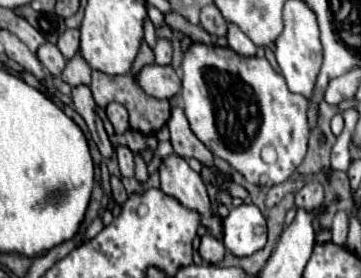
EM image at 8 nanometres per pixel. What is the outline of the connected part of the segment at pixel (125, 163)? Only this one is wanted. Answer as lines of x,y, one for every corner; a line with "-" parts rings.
118,146
116,148
118,154
118,166
122,176
134,176
134,160
132,160
132,150
128,146

